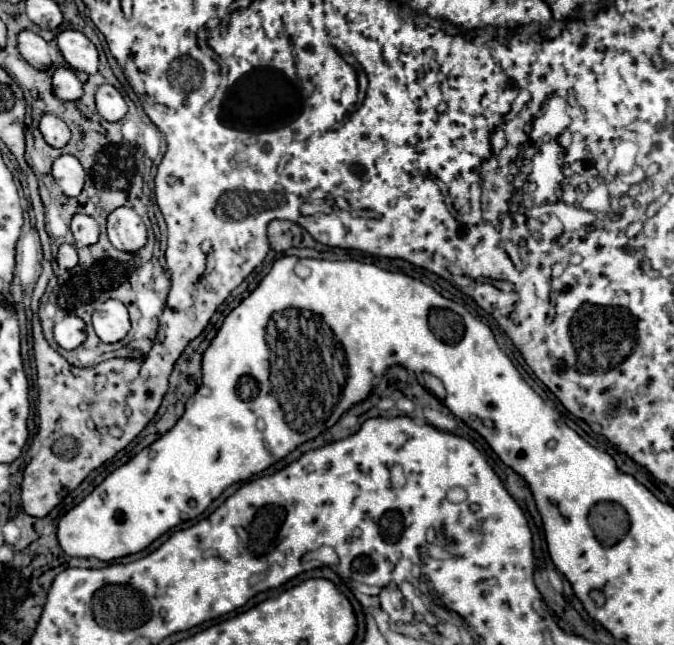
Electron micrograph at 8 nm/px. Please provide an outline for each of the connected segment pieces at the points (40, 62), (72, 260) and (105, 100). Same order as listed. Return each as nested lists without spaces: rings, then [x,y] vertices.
[[[32,31],[18,33],[18,51],[34,69],[44,71],[52,65],[50,55],[48,55],[48,43]]]
[[[60,245],[58,255],[56,255],[56,263],[60,269],[72,269],[78,265],[78,253],[74,245]]]
[[[100,85],[96,91],[96,109],[106,121],[118,121],[126,115],[128,105],[112,85]]]

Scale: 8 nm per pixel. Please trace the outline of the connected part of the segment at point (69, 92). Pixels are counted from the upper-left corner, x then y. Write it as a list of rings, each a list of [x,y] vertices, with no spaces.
[[[58,67],[52,75],[52,89],[58,99],[76,101],[82,97],[82,83],[78,81],[76,73],[66,67]]]

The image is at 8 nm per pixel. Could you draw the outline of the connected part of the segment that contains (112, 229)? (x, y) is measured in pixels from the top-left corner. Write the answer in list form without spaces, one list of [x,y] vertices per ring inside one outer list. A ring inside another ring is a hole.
[[[120,207],[108,215],[108,239],[120,249],[134,253],[146,245],[146,225],[130,207]]]

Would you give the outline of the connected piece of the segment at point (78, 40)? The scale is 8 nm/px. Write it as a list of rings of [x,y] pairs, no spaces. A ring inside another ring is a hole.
[[[66,29],[58,33],[56,41],[58,41],[62,57],[66,59],[70,67],[74,67],[76,71],[84,71],[84,73],[98,71],[98,51],[84,33]]]

